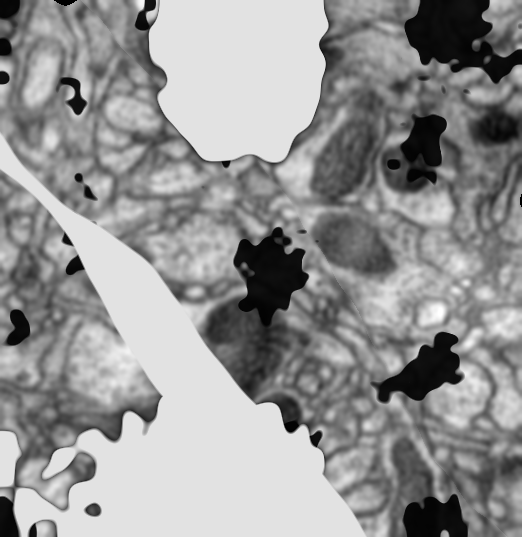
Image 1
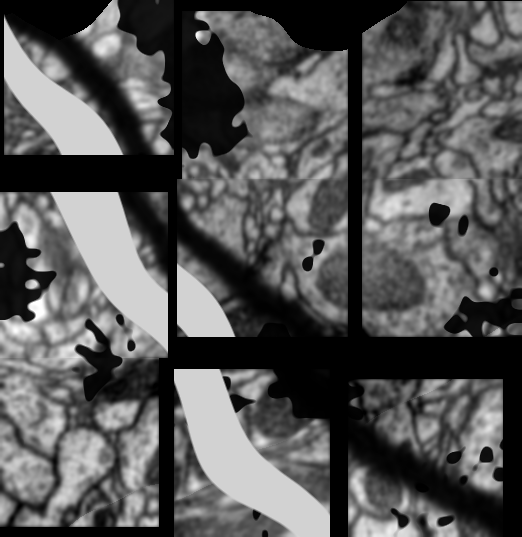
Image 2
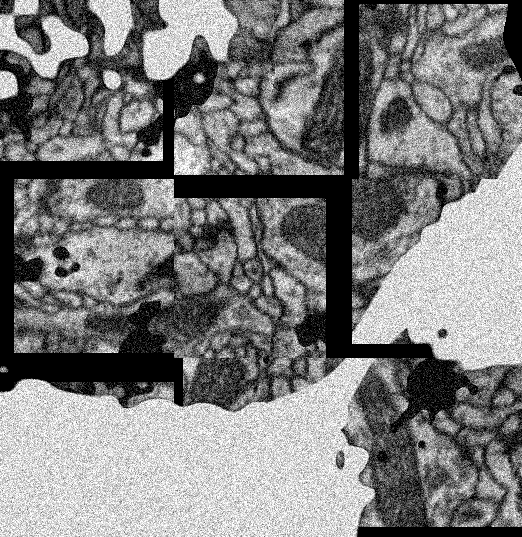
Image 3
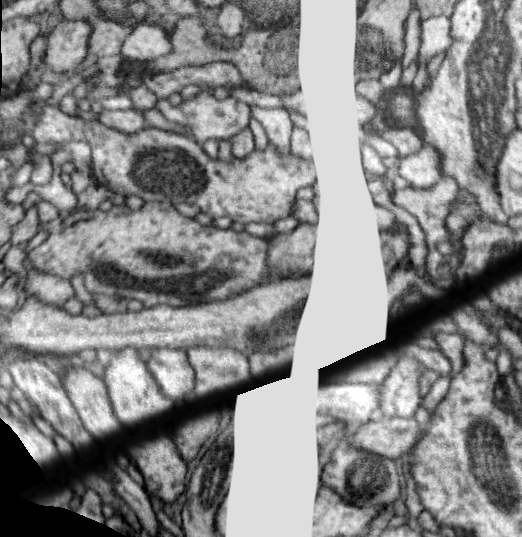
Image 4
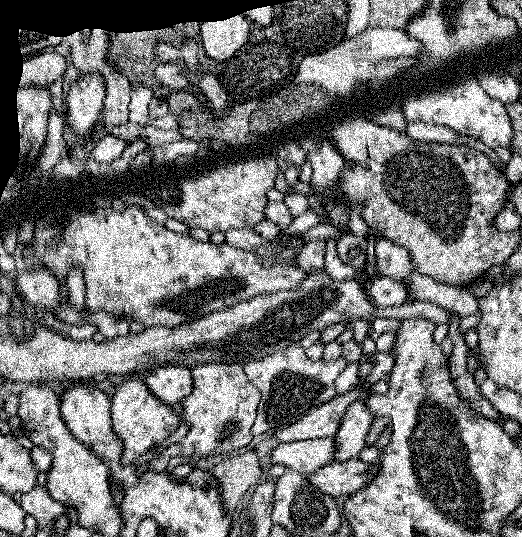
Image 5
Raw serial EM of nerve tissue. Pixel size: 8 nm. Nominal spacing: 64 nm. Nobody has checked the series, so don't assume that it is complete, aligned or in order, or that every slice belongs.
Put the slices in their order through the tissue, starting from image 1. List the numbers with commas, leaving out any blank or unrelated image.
1, 2, 3, 5, 4

